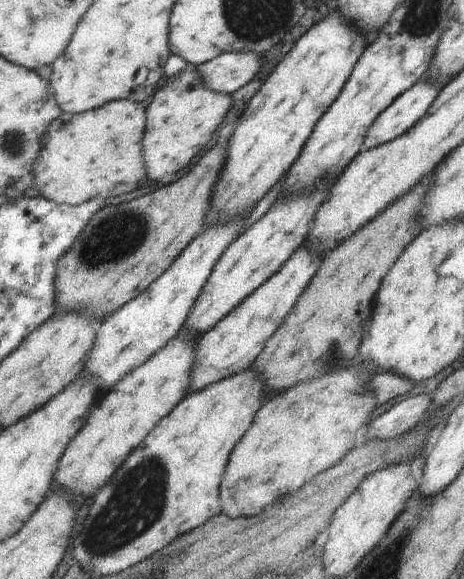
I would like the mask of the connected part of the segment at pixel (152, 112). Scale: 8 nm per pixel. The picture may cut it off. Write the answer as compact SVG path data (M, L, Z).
M188 64L178 75L170 76L170 78L166 77L157 89L157 93L153 96L151 103L147 106L144 146L146 170L150 170L150 180L160 180L160 178L164 178L168 174L172 176L172 174L178 174L180 170L184 170L200 152L204 152L208 148L216 128L220 126L230 108L232 108L230 94L210 90L210 86L206 86L206 80L202 78L202 74L198 72L197 67Z

